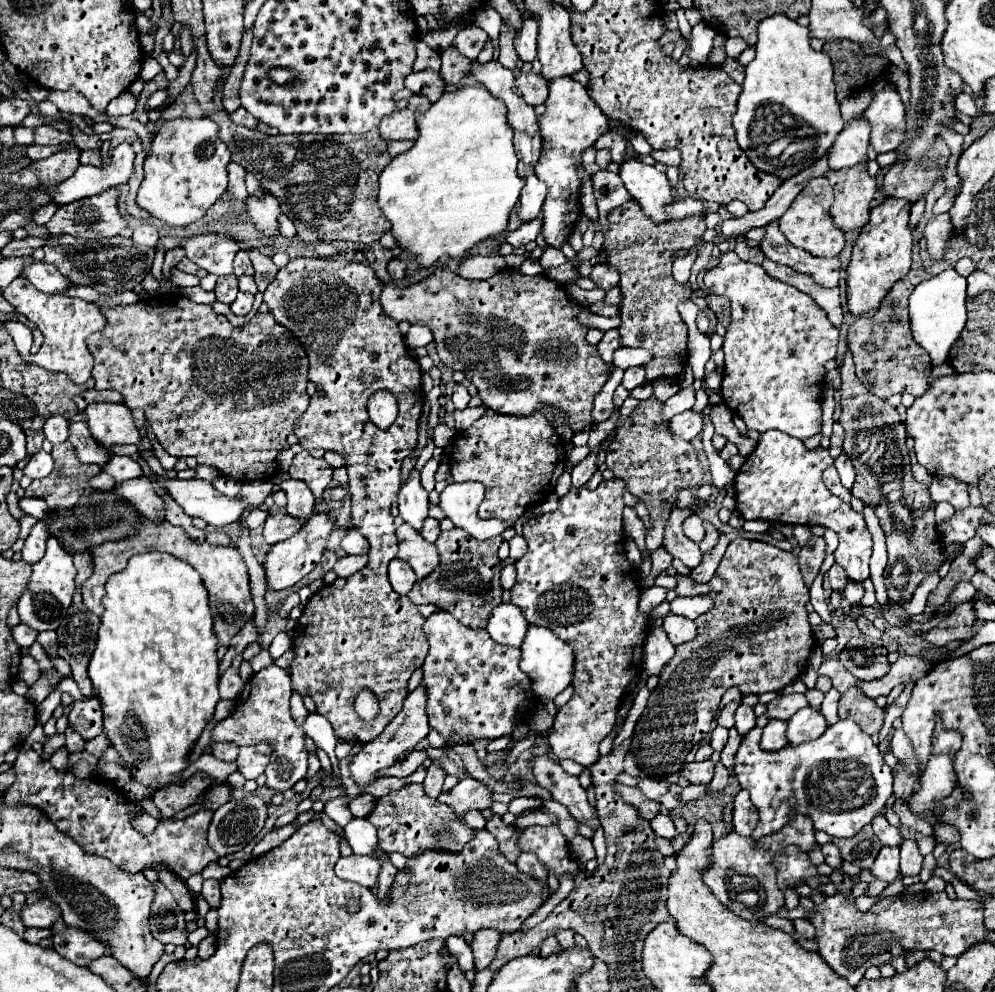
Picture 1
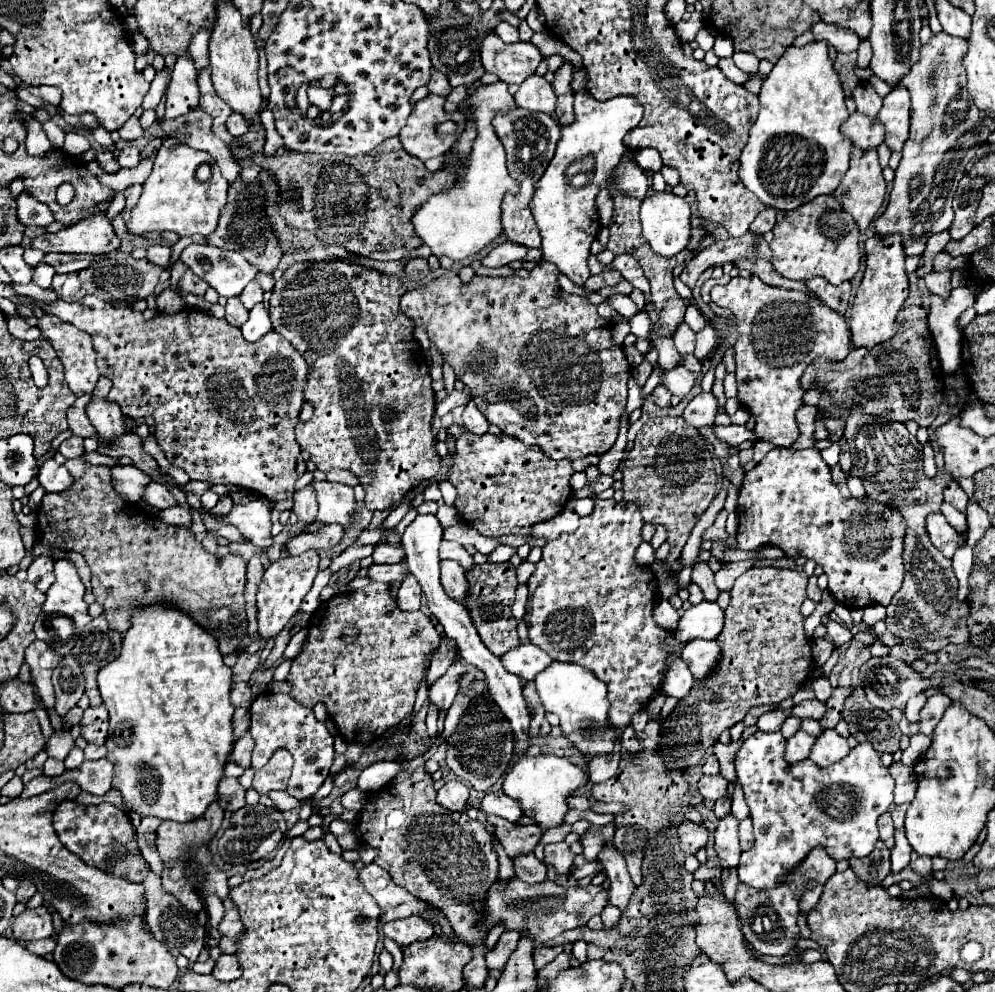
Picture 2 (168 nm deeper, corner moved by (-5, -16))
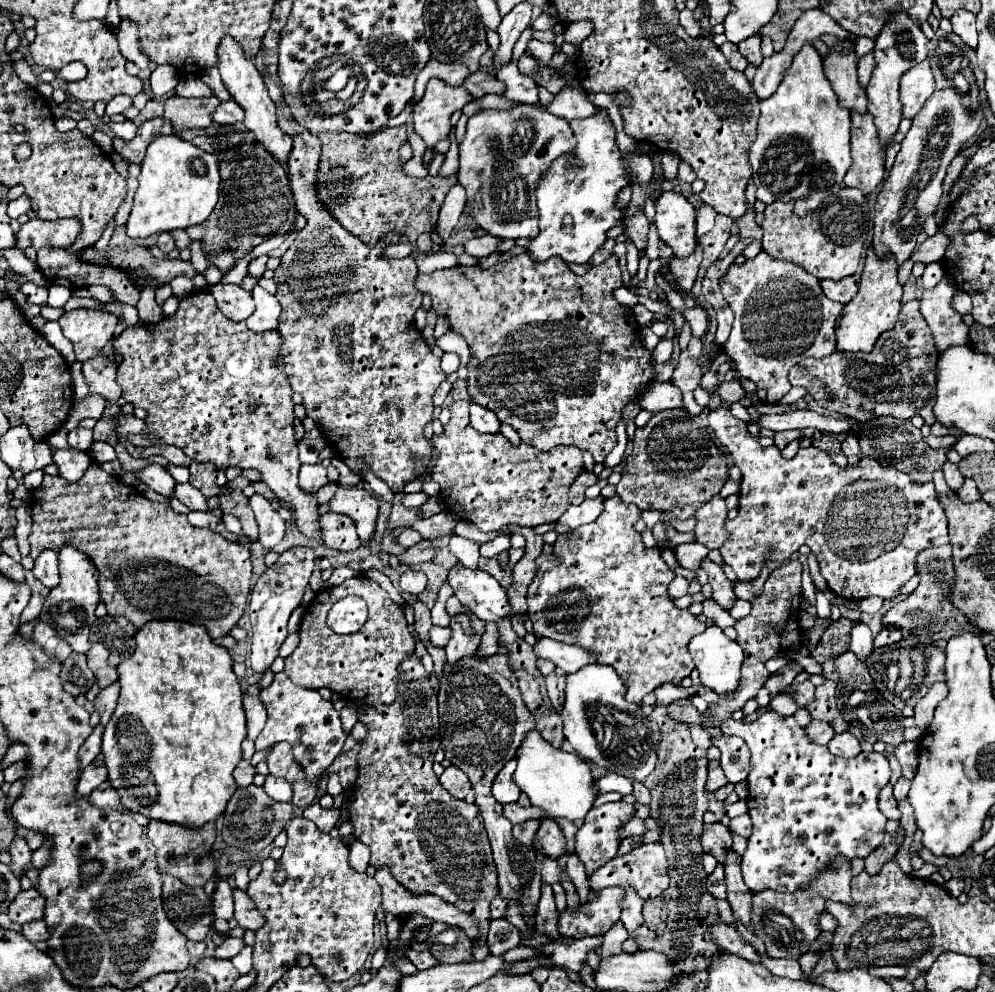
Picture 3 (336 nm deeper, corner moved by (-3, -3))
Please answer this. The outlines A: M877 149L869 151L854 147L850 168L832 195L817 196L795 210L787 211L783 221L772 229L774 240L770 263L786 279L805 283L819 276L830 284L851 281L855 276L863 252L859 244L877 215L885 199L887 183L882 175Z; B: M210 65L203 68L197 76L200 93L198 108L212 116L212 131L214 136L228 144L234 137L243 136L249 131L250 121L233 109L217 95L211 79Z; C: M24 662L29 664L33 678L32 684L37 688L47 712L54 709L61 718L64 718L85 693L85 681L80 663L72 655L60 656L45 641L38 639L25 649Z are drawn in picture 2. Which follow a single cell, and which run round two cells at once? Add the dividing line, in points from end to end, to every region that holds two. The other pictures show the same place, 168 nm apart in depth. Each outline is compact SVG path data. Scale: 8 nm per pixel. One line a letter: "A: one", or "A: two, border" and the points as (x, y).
A: two, border (832, 194), (834, 199), (851, 216), (858, 230), (863, 235)
B: two, border (234, 113), (225, 123), (226, 130), (233, 137)
C: two, border (62, 657), (51, 672), (51, 684), (55, 699), (54, 708)

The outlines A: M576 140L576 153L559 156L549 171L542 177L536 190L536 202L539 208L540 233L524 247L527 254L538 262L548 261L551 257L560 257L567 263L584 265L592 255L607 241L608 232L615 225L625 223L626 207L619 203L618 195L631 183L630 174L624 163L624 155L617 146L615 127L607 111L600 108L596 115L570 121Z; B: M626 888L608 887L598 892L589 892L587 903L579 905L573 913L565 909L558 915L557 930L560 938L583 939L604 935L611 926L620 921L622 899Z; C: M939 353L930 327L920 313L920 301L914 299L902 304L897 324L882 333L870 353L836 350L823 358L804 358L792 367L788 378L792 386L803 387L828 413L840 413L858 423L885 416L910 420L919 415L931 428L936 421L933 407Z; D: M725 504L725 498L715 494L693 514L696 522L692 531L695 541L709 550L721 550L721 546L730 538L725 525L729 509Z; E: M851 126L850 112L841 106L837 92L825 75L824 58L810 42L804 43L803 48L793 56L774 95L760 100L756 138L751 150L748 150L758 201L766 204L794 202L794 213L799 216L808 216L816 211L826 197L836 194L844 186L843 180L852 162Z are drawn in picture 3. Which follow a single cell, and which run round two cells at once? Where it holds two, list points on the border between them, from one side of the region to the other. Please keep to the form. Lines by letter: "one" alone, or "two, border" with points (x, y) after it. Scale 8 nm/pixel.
A: one
B: one
C: one
D: one
E: one

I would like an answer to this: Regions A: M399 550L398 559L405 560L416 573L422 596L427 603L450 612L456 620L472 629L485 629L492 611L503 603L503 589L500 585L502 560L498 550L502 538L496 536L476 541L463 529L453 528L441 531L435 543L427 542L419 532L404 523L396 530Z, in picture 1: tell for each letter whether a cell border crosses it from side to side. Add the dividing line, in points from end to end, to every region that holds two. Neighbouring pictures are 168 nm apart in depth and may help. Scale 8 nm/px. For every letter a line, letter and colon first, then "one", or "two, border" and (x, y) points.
A: two, border (435, 543), (439, 564), (419, 581)

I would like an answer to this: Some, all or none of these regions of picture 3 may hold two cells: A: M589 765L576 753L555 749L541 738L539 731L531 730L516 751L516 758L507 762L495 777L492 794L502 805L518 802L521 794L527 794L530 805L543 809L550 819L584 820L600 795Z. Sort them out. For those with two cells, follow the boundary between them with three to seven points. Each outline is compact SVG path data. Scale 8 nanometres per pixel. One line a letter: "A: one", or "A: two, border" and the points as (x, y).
A: two, border (516, 758), (511, 777), (522, 793)

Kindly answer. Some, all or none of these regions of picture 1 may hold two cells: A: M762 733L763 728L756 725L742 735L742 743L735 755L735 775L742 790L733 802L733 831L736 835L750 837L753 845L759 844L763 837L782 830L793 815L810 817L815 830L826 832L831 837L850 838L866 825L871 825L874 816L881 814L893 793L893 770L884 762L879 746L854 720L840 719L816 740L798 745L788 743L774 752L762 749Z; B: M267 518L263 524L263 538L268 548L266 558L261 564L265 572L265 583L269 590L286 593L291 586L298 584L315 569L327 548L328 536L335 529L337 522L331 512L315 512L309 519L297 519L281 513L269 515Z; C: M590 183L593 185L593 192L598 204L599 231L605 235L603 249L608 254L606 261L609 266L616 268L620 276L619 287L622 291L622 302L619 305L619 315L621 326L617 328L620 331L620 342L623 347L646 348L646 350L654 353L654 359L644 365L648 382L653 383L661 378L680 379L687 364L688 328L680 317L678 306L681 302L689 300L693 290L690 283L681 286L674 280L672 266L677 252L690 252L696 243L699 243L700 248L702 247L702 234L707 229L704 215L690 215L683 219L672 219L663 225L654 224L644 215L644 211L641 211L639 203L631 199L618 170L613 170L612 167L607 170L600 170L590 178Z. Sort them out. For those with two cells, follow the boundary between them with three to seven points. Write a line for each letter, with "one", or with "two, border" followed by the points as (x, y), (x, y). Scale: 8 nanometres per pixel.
A: two, border (742, 789), (748, 793), (748, 799), (756, 811), (755, 826), (749, 836)
B: two, border (308, 519), (297, 531), (285, 539), (268, 546)
C: two, border (630, 199), (614, 207), (606, 215), (608, 226), (605, 235)

